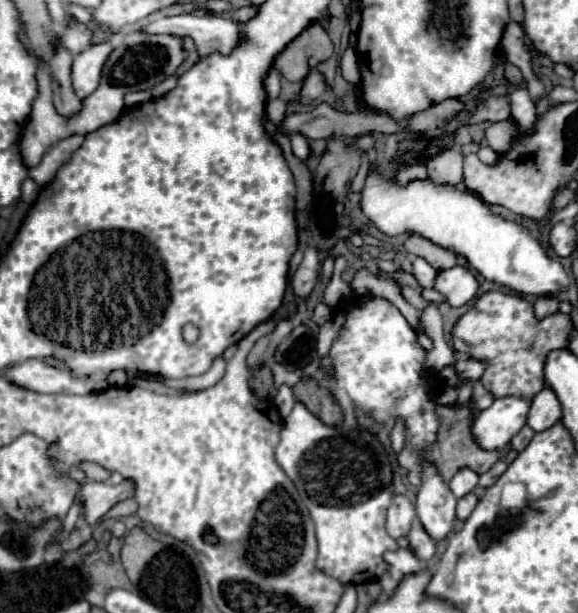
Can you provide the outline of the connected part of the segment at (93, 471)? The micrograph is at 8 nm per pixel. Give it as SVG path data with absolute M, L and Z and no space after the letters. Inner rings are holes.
M83 462L83 464L81 464L81 470L85 472L87 479L85 484L87 484L87 482L107 482L109 476L111 476L109 470L105 470L103 466L99 466L99 464L95 464L95 462Z

